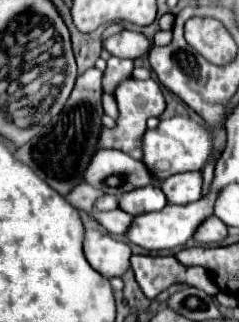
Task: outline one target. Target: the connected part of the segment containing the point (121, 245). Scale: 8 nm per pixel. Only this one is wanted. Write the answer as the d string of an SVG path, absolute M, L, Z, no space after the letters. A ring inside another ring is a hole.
M97 229L85 231L83 251L91 267L105 277L121 277L127 271L127 267L130 267L130 245Z

